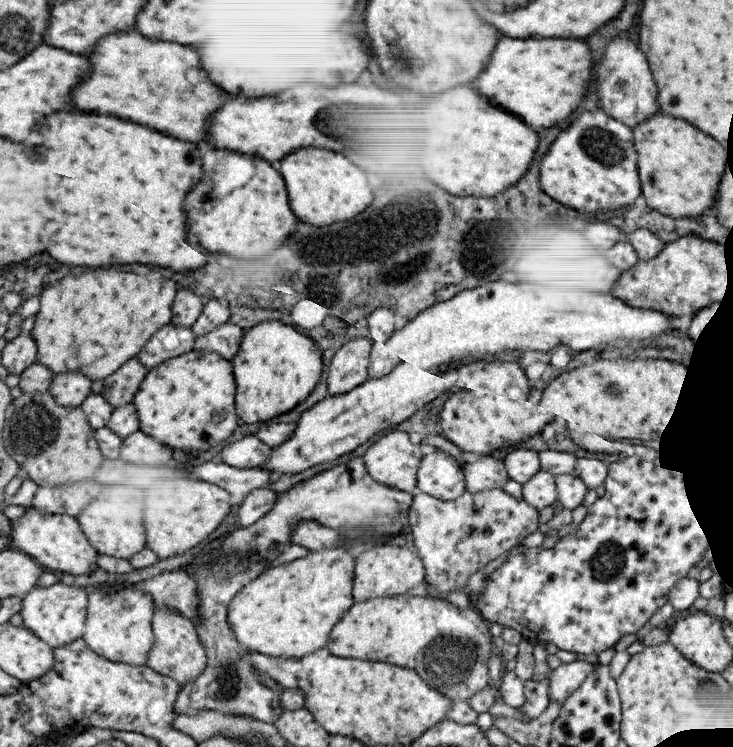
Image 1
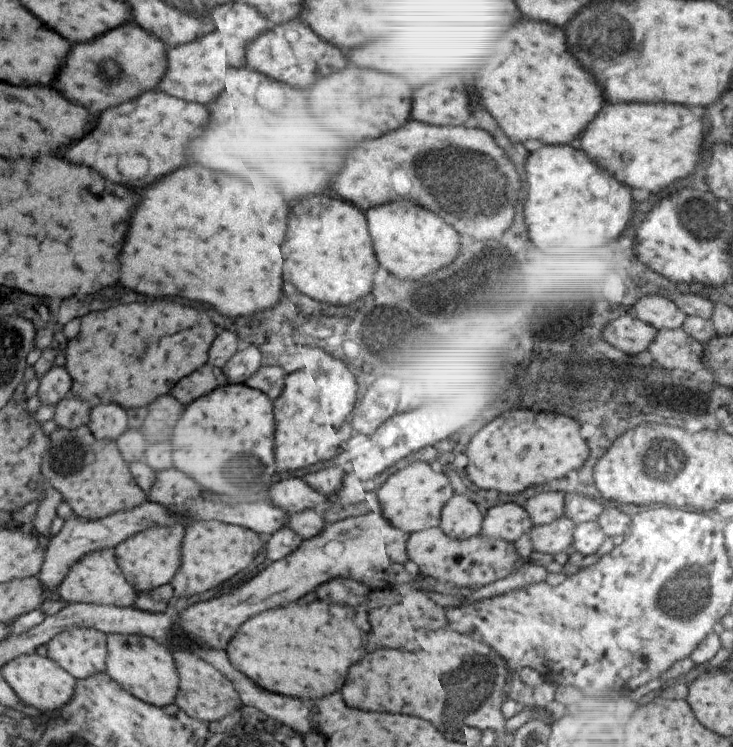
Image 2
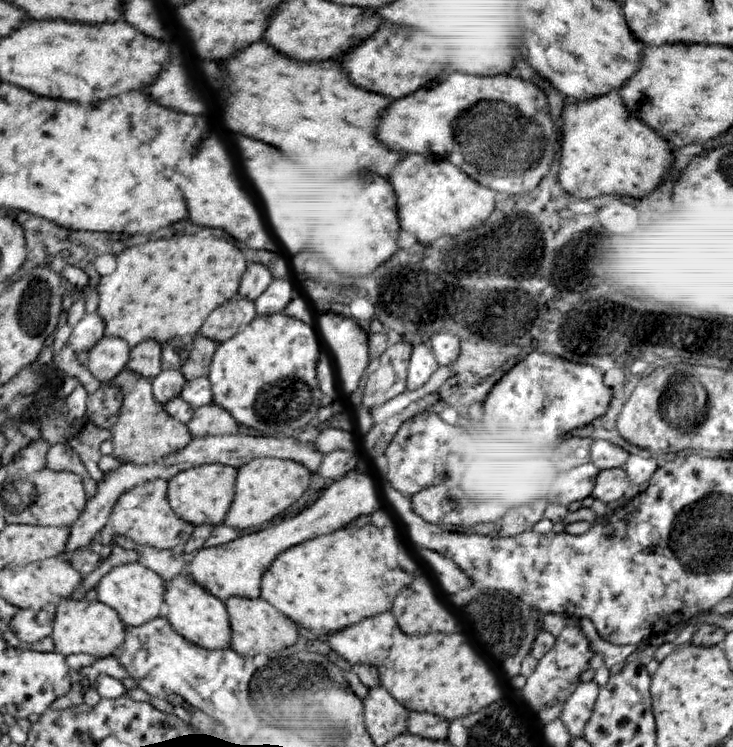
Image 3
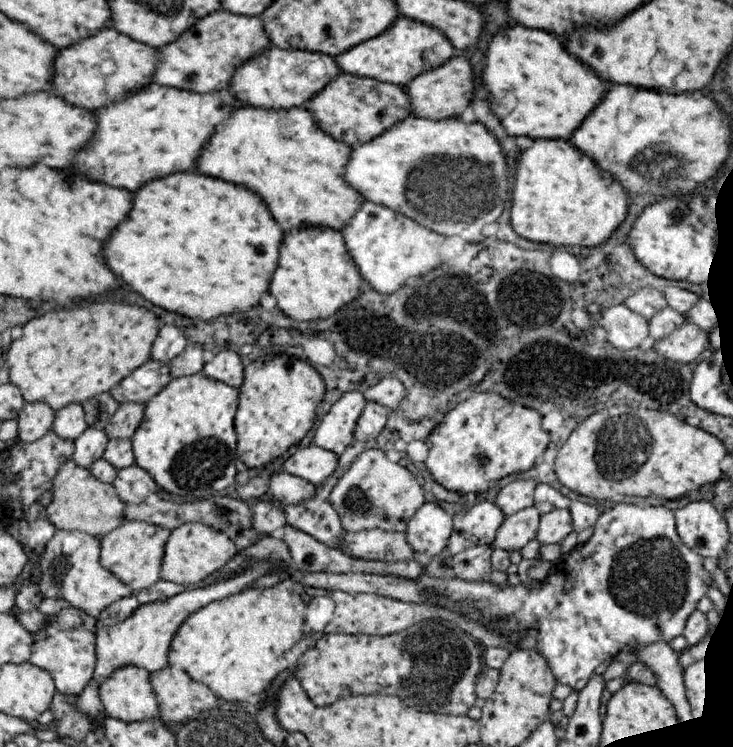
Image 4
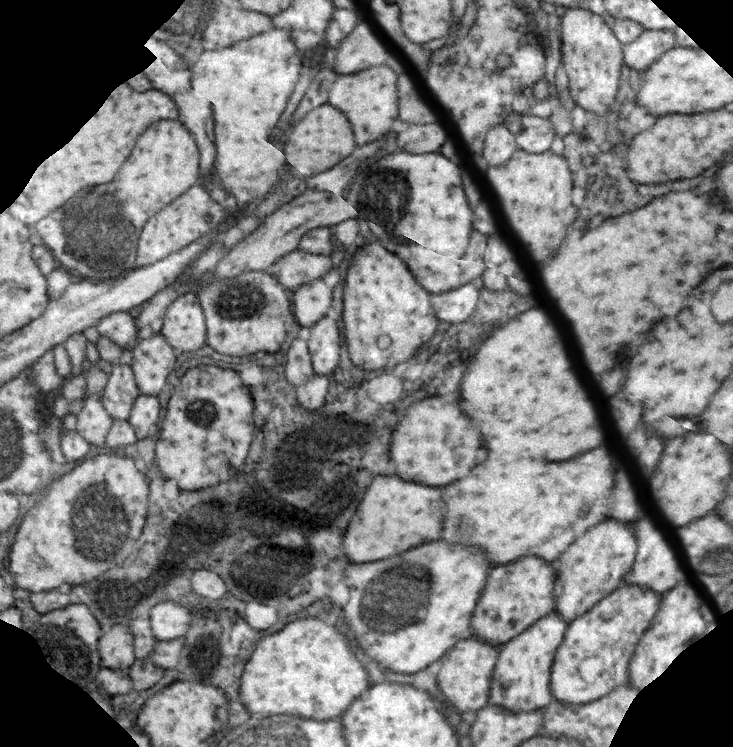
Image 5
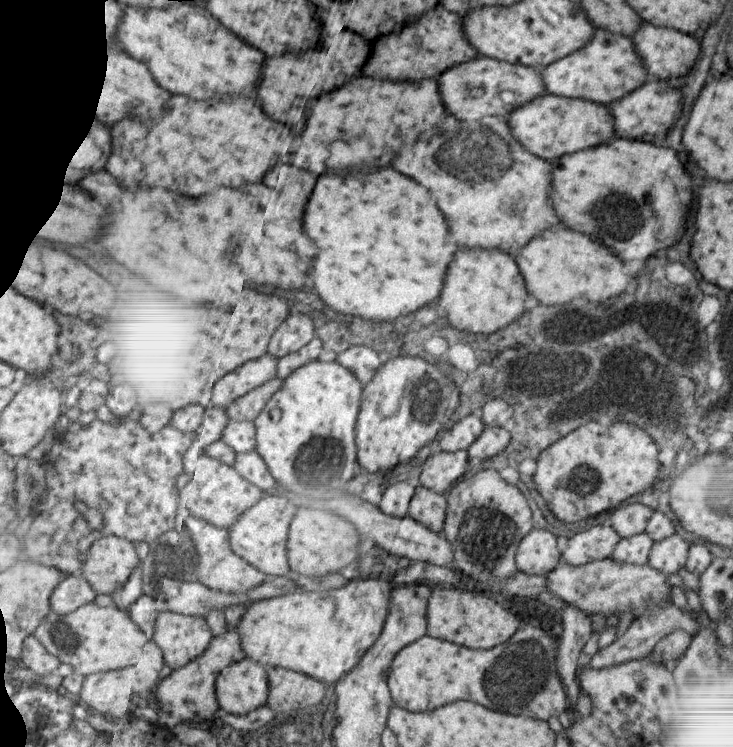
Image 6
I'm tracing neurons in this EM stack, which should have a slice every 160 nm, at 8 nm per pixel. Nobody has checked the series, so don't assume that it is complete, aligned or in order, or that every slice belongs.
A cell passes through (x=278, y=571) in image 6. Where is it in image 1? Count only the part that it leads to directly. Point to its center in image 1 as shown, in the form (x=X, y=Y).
(x=114, y=523)

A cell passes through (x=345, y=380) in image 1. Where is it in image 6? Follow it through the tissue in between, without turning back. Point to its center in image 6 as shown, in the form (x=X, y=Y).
(x=459, y=436)

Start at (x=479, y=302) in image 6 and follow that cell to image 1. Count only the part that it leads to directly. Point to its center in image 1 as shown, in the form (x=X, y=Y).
(x=241, y=210)

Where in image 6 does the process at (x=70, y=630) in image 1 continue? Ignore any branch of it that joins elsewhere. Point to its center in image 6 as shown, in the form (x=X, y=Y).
(x=182, y=638)

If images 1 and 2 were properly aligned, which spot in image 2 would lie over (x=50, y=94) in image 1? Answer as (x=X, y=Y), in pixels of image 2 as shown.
(x=138, y=135)

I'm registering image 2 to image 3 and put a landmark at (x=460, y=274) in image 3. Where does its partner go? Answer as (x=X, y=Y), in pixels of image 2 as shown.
(x=450, y=318)

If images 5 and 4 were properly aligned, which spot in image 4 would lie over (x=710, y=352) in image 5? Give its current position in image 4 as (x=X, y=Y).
(x=30, y=129)

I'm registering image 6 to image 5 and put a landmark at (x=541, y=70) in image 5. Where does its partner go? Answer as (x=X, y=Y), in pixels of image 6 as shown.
(x=69, y=431)

